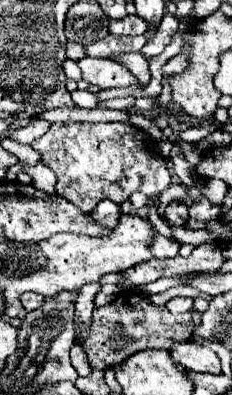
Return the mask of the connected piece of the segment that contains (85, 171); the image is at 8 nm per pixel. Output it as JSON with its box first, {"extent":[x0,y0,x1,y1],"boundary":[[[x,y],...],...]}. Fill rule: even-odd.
{"extent":[34,123,170,213],"boundary":[[[52,123],[34,147],[42,153],[42,163],[58,177],[56,193],[86,213],[102,199],[120,205],[134,191],[156,197],[170,185],[170,171],[156,141],[130,123]]]}

